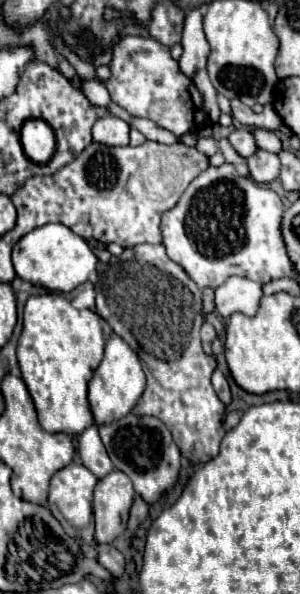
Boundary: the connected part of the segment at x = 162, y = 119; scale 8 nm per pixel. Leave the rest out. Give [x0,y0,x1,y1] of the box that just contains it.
[106,36,206,138]

